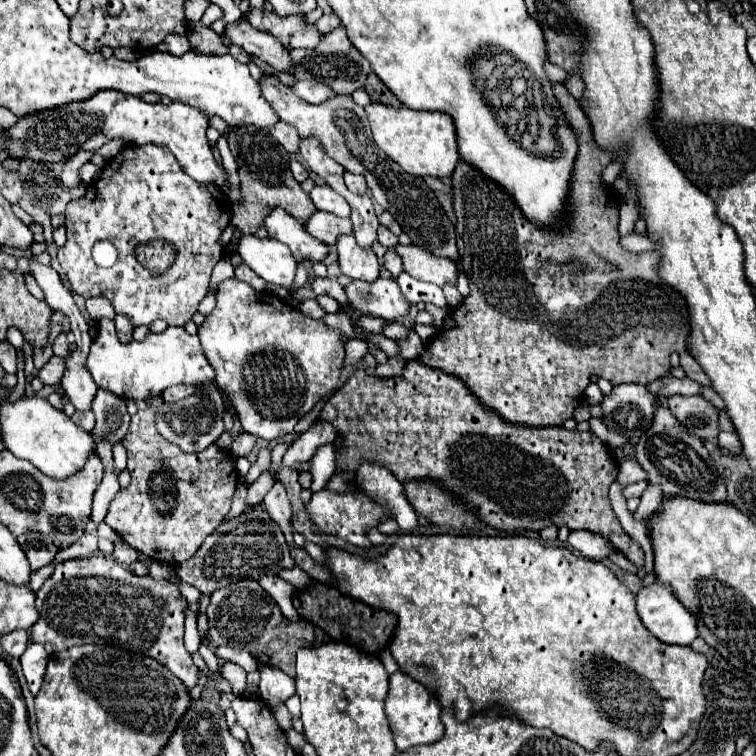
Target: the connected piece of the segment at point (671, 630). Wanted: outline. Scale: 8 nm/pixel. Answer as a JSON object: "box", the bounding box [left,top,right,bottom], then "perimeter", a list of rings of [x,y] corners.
{"box":[636,583,698,645],"perimeter":[[[660,583],[642,587],[636,595],[636,609],[646,629],[662,643],[690,645],[698,637],[696,617],[680,605],[672,589],[664,589]]]}

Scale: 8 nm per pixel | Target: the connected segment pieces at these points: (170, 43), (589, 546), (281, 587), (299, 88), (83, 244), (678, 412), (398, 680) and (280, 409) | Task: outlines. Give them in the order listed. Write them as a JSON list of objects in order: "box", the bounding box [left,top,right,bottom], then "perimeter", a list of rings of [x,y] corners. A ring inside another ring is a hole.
[{"box":[156,35,192,55],"perimeter":[[[168,35],[156,49],[164,51],[164,53],[172,53],[172,55],[184,55],[184,53],[192,51],[186,35]]]},{"box":[568,531,612,559],"perimeter":[[[570,531],[568,535],[568,543],[580,551],[584,557],[588,559],[606,559],[608,553],[612,551],[612,545],[600,537],[600,535],[594,535],[592,531]]]},{"box":[258,575,300,621],"perimeter":[[[266,575],[258,583],[264,587],[264,591],[268,591],[274,597],[274,601],[278,603],[284,617],[288,617],[288,621],[298,621],[300,619],[300,615],[296,613],[296,607],[292,603],[292,599],[296,595],[294,585],[290,585],[288,581],[284,581],[284,579],[276,577],[276,575]]]},{"box":[290,79,334,103],"perimeter":[[[304,79],[304,81],[298,81],[298,83],[290,85],[290,87],[292,87],[292,91],[294,91],[298,97],[302,97],[302,99],[308,101],[308,103],[322,103],[322,101],[334,97],[334,93],[332,93],[326,85],[320,85],[318,81],[308,81],[308,79]]]},{"box":[58,145,230,325],"perimeter":[[[126,145],[116,157],[108,159],[98,181],[94,181],[86,195],[70,201],[66,205],[66,231],[68,241],[58,249],[58,261],[68,275],[72,291],[88,297],[106,297],[114,305],[118,315],[130,317],[132,325],[150,325],[156,319],[164,319],[168,325],[186,325],[192,315],[198,311],[198,303],[204,299],[210,283],[210,275],[214,265],[224,257],[226,249],[220,243],[220,235],[230,221],[230,203],[226,195],[216,185],[196,183],[190,175],[186,175],[174,155],[164,145]],[[150,239],[168,239],[176,245],[176,261],[174,265],[162,273],[148,273],[134,255],[134,247],[138,243],[148,243]],[[96,241],[110,241],[118,249],[118,261],[110,269],[102,269],[94,265],[92,247]]]},{"box":[668,395,720,439],"perimeter":[[[674,395],[668,397],[668,409],[672,415],[686,427],[690,433],[702,437],[702,439],[716,439],[720,433],[716,407],[706,401],[702,395]]]},{"box":[386,671,444,751],"perimeter":[[[396,671],[394,675],[390,675],[390,691],[386,697],[386,715],[388,715],[388,723],[392,729],[394,741],[400,751],[406,751],[414,745],[438,741],[444,735],[444,725],[440,721],[440,713],[442,713],[440,703],[422,683],[418,683],[416,679],[408,677],[402,671]]]},{"box":[198,277,344,441],"perimeter":[[[230,277],[220,283],[216,295],[216,307],[198,329],[204,355],[216,369],[216,385],[232,401],[242,429],[250,435],[266,441],[290,435],[300,417],[304,417],[324,395],[332,393],[344,365],[342,331],[330,329],[324,319],[312,319],[288,305],[284,299],[272,293],[258,293],[248,283]]]}]

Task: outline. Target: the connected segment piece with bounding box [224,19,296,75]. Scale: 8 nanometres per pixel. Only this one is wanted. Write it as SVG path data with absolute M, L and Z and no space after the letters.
M246 19L230 23L224 31L224 37L228 37L234 45L240 45L248 55L258 57L260 61L268 63L272 69L280 73L294 73L294 61L290 59L290 49L280 45L276 37L270 37L270 33L254 29Z

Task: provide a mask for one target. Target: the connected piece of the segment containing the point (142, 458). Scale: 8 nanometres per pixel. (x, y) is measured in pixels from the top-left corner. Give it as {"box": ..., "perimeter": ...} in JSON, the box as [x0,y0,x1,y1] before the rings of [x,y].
{"box":[106,397,236,565],"perimeter":[[[160,397],[148,399],[150,407],[144,411],[138,411],[132,415],[130,429],[124,437],[124,447],[128,451],[128,469],[132,475],[132,481],[126,489],[120,489],[116,497],[112,499],[108,513],[106,513],[106,523],[136,551],[140,551],[144,557],[152,561],[166,561],[170,565],[184,563],[188,561],[196,549],[204,543],[204,537],[216,529],[216,525],[222,523],[224,515],[230,511],[232,497],[236,491],[236,461],[230,453],[220,451],[216,445],[210,445],[202,453],[184,453],[170,441],[166,441],[160,433],[156,433],[156,409],[164,401]]]}

